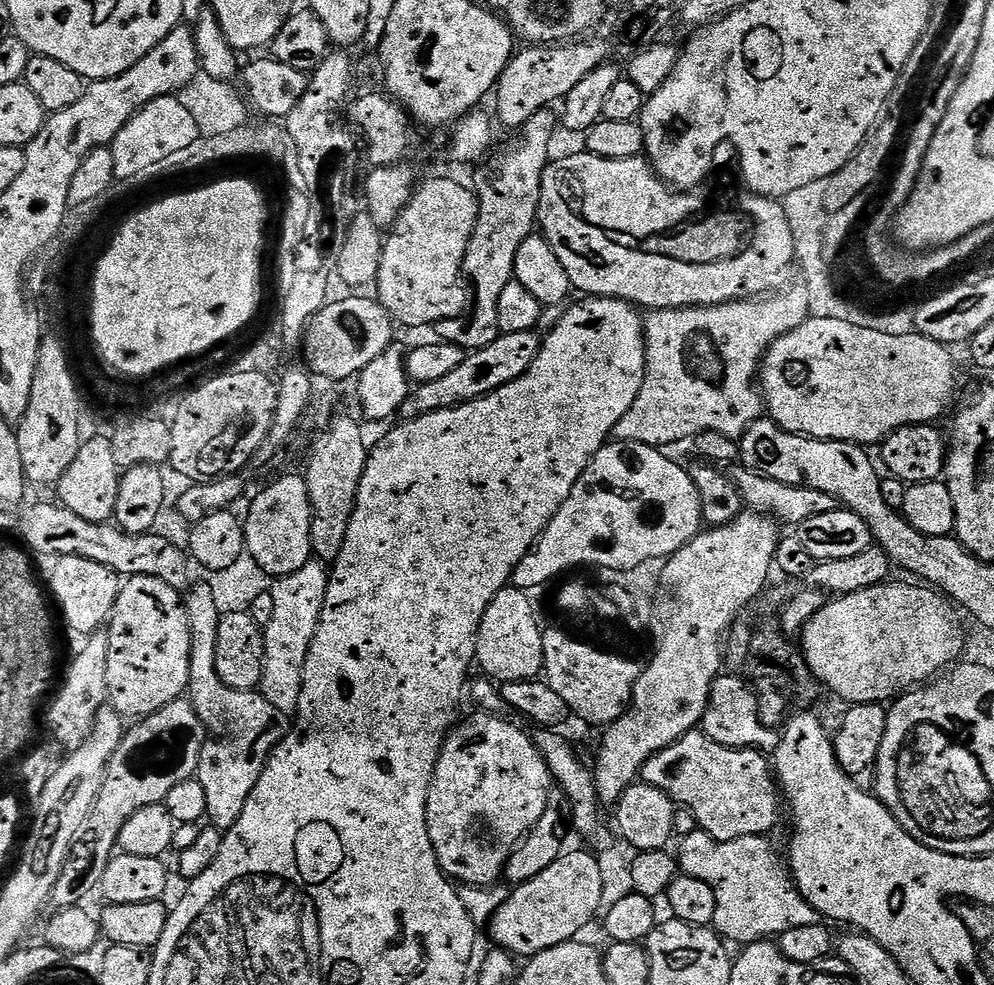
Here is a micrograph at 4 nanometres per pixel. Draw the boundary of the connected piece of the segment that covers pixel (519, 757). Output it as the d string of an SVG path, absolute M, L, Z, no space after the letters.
M483 710L477 711L475 714L477 716L470 717L465 724L463 722L457 723L452 731L448 733L448 738L444 741L444 745L440 747L440 757L436 763L436 769L432 775L430 790L428 791L426 822L430 830L430 842L434 846L434 854L440 859L440 869L444 871L445 876L460 884L492 886L503 877L504 867L508 865L508 858L513 850L531 832L534 825L538 822L538 818L542 818L542 814L550 806L548 791L553 791L554 781L548 772L547 762L542 758L539 750L536 749L536 744L527 731L524 733L518 725L511 724L508 718L504 716L493 716L492 713Z

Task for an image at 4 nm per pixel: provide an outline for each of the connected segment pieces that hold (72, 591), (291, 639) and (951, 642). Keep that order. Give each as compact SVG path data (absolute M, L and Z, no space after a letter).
M62 556L59 557L55 561L56 564L52 568L52 592L51 595L54 597L56 595L56 600L58 603L60 603L60 612L62 615L64 615L64 620L66 623L68 623L68 628L72 632L77 632L78 635L80 635L80 638L86 638L90 636L93 632L96 631L98 628L105 627L107 625L111 615L112 611L114 610L114 606L116 605L116 599L118 598L118 594L120 593L120 585L122 583L121 577L117 576L116 572L114 570L110 570L106 566L102 566L98 562L94 562L90 558L78 558L77 556Z
M313 558L306 562L306 566L302 566L302 570L294 570L294 574L286 574L271 581L274 615L268 624L263 625L264 669L258 691L266 698L266 702L270 702L270 706L289 714L295 713L298 698L302 694L306 654L318 630L322 606L326 602L329 575L329 565Z
M920 582L892 583L875 584L849 596L829 599L824 608L805 623L802 633L804 661L821 685L841 696L845 705L895 701L905 690L931 681L965 655L966 631L960 625L961 613L953 601L943 592Z

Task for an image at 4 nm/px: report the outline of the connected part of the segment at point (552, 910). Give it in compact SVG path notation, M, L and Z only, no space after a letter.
M565 851L538 878L530 878L509 891L506 902L498 906L486 928L497 949L511 952L516 958L531 958L542 950L577 939L579 932L595 918L596 911L598 916L605 903L604 872L596 861L599 859L591 851L583 851Z

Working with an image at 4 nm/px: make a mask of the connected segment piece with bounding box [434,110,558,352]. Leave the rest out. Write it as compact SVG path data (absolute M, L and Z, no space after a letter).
M552 110L534 114L524 123L524 140L506 145L501 152L493 151L477 167L481 168L476 172L474 191L480 210L464 259L464 276L470 281L470 292L474 299L467 314L454 320L440 320L434 325L435 335L439 339L456 344L468 352L477 352L501 336L498 298L515 277L514 262L518 258L518 246L533 235L538 224L542 177L550 163L548 147L552 144L556 124L558 128L558 116Z

